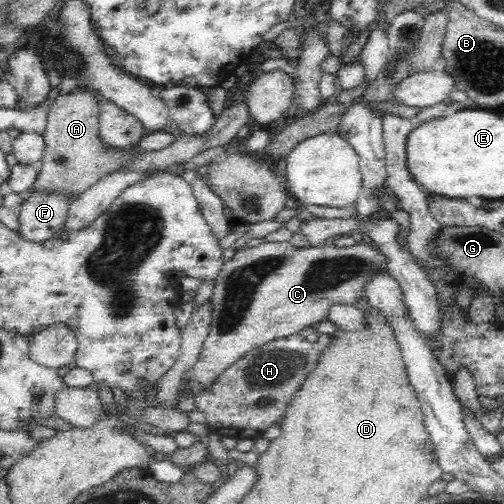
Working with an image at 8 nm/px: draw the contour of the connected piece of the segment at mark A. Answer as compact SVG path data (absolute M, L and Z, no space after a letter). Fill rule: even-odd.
M78 88L72 92L60 93L50 104L47 125L43 134L46 144L40 164L40 176L34 189L46 191L71 192L78 196L108 174L124 169L135 156L136 150L130 148L119 154L106 152L98 138L99 104L94 93Z

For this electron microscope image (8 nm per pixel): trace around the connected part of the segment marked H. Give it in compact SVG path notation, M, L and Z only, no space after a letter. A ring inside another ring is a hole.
M314 326L303 328L296 334L286 338L276 339L244 354L232 366L229 366L218 378L199 395L195 396L195 406L203 412L209 427L209 433L216 434L220 438L231 437L237 440L255 439L264 434L268 427L277 424L288 402L292 400L292 394L300 388L304 378L312 372L317 357L328 344L328 335L316 332Z

